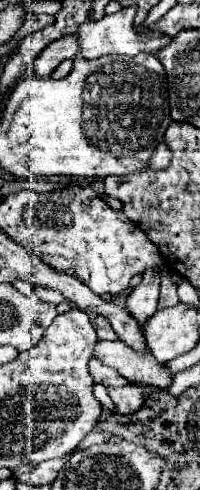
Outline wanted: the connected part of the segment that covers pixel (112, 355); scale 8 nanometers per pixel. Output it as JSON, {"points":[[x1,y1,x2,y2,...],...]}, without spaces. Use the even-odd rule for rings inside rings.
{"points":[[97,342,95,356,135,384,149,384,159,390,167,390,173,382,173,374,167,364,159,364,149,350,141,354,125,342]]}

